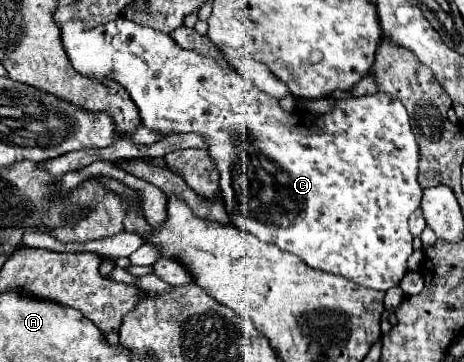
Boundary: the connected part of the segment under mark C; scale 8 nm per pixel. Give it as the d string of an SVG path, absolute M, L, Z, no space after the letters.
M119 16L113 22L107 22L103 26L95 26L91 30L87 30L83 26L83 22L69 22L67 26L63 26L61 30L61 40L65 46L65 52L73 64L73 68L89 78L95 80L103 80L105 76L111 76L113 80L117 80L133 98L133 102L139 108L141 120L147 128L151 130L159 130L163 134L171 134L171 132L197 132L203 134L207 138L209 144L209 154L217 164L217 170L221 174L221 194L223 194L223 202L225 202L225 210L231 216L233 224L251 232L253 236L257 236L263 242L269 244L277 244L281 250L291 252L295 256L299 256L305 264L309 264L311 268L319 268L331 274L339 274L345 276L361 286L367 288L375 288L375 290L389 290L393 286L399 286L401 278L407 274L407 260L413 254L413 236L409 232L409 216L411 212L415 212L421 204L421 184L419 184L419 146L415 140L415 134L411 130L411 122L409 122L409 114L405 110L405 106L393 98L387 92L375 92L371 96L361 96L361 98L347 98L347 100L337 100L333 112L327 112L323 116L315 116L307 110L295 108L293 112L285 112L277 98L261 92L259 88L255 88L251 84L249 78L231 72L227 68L221 68L215 60L201 56L197 52L189 52L179 48L171 36L157 32L153 28L145 28L139 26L131 20L127 20L125 16Z

